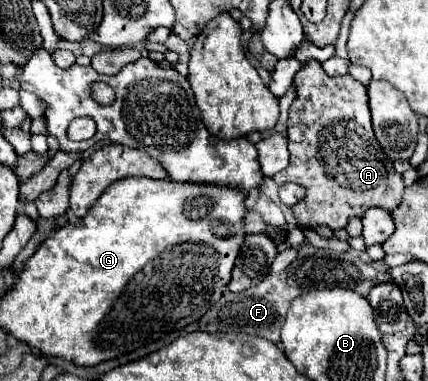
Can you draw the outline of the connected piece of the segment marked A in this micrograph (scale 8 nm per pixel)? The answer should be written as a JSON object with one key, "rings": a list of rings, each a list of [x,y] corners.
{"rings":[[[309,60],[295,74],[293,84],[297,98],[289,110],[291,162],[273,180],[277,184],[293,182],[307,190],[303,202],[291,206],[297,222],[305,228],[325,224],[337,230],[345,228],[353,214],[361,216],[371,206],[395,210],[405,184],[373,134],[367,88],[349,74],[325,74],[317,60]]]}

